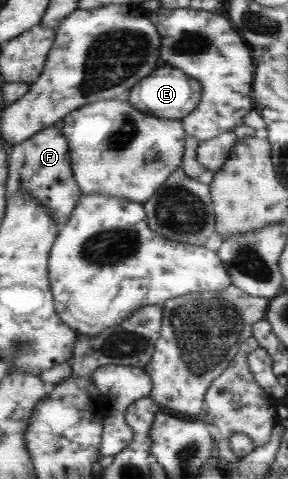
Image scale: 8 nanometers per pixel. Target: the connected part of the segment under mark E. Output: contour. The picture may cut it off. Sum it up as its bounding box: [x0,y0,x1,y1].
[128,64,201,121]

